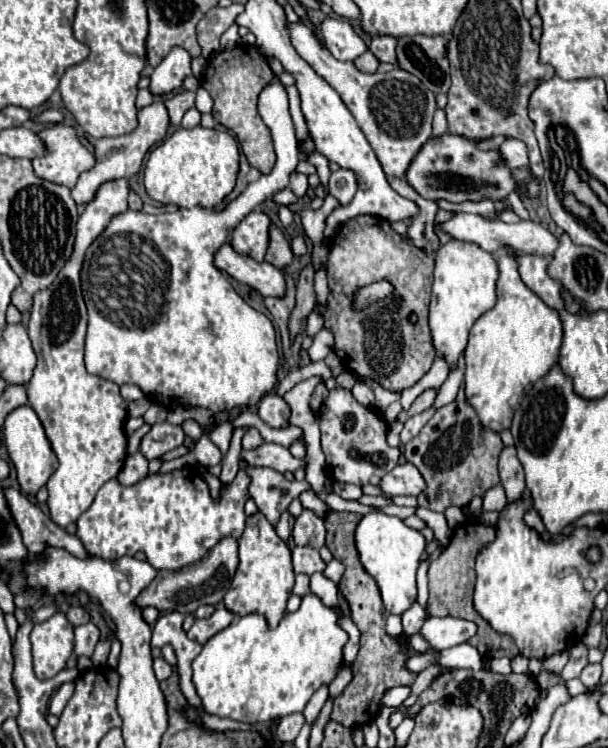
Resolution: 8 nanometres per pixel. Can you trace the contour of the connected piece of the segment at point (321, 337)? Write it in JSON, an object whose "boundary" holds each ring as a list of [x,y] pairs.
{"boundary":[[[322,328],[322,330],[314,336],[314,342],[312,342],[310,350],[308,350],[310,360],[312,360],[312,362],[324,360],[324,358],[332,352],[332,346],[334,346],[334,338],[332,338],[332,334],[330,334],[326,328]]]}

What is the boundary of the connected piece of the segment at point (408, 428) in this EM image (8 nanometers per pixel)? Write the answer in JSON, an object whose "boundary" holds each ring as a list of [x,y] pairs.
{"boundary":[[[428,408],[428,410],[424,410],[422,414],[412,416],[412,418],[404,424],[404,428],[402,428],[402,432],[400,432],[400,442],[406,444],[408,440],[412,440],[412,438],[420,432],[420,428],[432,418],[432,414],[434,414],[434,408]]]}

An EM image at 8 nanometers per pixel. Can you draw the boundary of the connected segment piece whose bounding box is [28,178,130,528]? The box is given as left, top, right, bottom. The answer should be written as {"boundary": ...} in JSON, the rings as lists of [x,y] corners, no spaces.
{"boundary":[[[126,178],[100,184],[94,200],[88,202],[86,210],[78,218],[76,242],[70,260],[64,264],[62,272],[58,272],[52,286],[34,294],[34,304],[30,310],[30,340],[36,342],[36,334],[40,334],[40,344],[38,364],[28,384],[28,404],[42,420],[48,440],[58,456],[58,468],[50,476],[46,488],[50,494],[50,518],[60,528],[76,522],[78,516],[90,508],[96,492],[108,480],[118,476],[126,460],[124,420],[128,414],[128,402],[120,396],[118,384],[88,374],[84,368],[82,356],[88,314],[82,298],[80,270],[86,248],[106,230],[106,224],[110,224],[116,214],[128,210],[128,192],[130,186]]]}

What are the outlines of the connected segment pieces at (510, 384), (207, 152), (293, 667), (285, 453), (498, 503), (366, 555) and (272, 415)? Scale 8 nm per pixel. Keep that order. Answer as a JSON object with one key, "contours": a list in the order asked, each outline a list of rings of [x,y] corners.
{"contours":[[[[504,254],[498,258],[498,268],[498,302],[476,320],[464,350],[466,400],[476,410],[482,428],[494,432],[512,426],[522,396],[558,362],[562,344],[562,322],[558,312],[546,306],[534,292],[530,292],[530,288],[526,288],[526,284],[522,284],[516,260]]],[[[202,126],[190,130],[180,128],[150,152],[144,168],[144,186],[148,196],[160,204],[178,204],[180,208],[198,204],[212,210],[232,192],[238,160],[238,144],[228,132]]],[[[306,594],[298,612],[286,614],[274,630],[266,626],[264,616],[246,614],[212,636],[192,662],[192,682],[202,700],[202,708],[212,716],[234,718],[240,722],[278,720],[282,716],[302,712],[312,694],[322,684],[330,684],[334,680],[342,664],[342,646],[346,644],[346,640],[348,634],[338,626],[338,612],[326,608],[318,596]]],[[[264,442],[262,446],[254,450],[242,450],[240,460],[244,460],[248,466],[258,466],[258,468],[272,468],[276,472],[294,472],[304,466],[304,460],[298,460],[290,454],[288,448],[280,444],[268,444]]],[[[500,484],[494,486],[494,488],[490,488],[484,494],[484,506],[482,506],[482,510],[496,510],[496,512],[500,512],[504,506],[506,506],[506,494],[504,494],[504,488]]],[[[372,512],[366,514],[356,528],[356,548],[364,570],[378,584],[386,614],[404,614],[416,600],[416,570],[426,550],[424,536],[396,516]]],[[[270,392],[260,400],[258,416],[270,428],[286,428],[288,426],[288,416],[290,416],[290,406],[282,400],[282,396],[278,396],[276,392]]]]}

